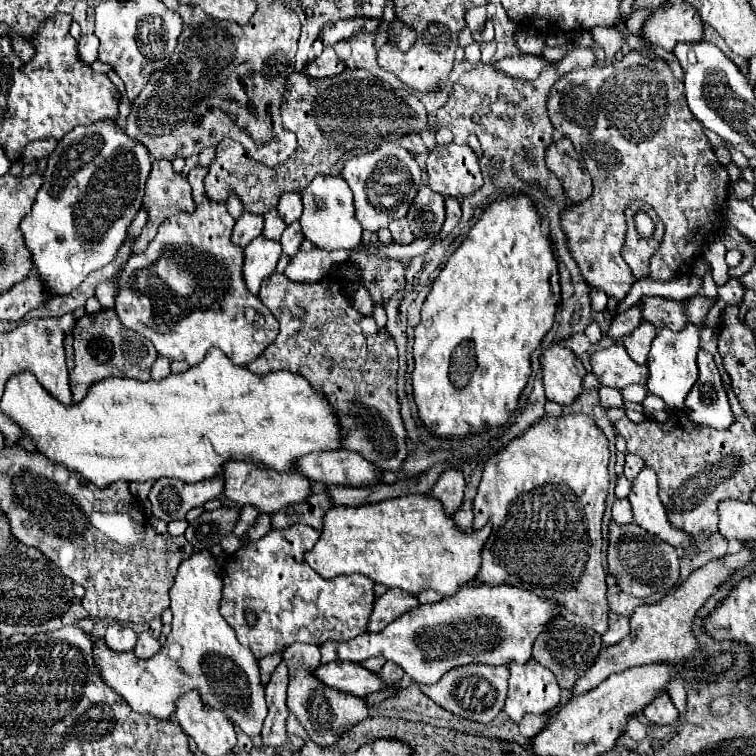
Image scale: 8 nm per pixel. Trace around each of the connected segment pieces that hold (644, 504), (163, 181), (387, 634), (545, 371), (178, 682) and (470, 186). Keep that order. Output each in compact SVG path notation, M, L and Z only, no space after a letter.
M645 467L637 479L633 481L633 489L629 495L629 501L633 505L633 517L639 527L643 527L647 533L667 541L673 547L683 547L685 551L695 553L695 547L691 549L691 535L687 531L677 529L669 523L667 511L663 509L663 503L657 495L657 475L653 469Z
M167 159L153 161L151 173L149 173L147 183L145 183L143 209L147 211L147 223L145 223L145 227L143 227L143 233L137 237L137 241L135 241L135 245L133 245L133 253L141 253L141 251L147 249L149 241L155 237L155 231L157 231L159 223L161 223L167 215L173 215L173 213L179 213L179 211L185 211L185 213L194 212L195 203L187 178L183 177L181 173L173 171L171 161L167 161Z
M467 585L461 587L457 593L443 597L439 603L421 605L407 615L401 615L393 623L389 623L379 633L363 633L351 641L335 643L327 641L321 649L321 663L339 661L353 661L361 663L369 657L383 655L385 659L401 665L405 673L419 685L433 685L437 683L443 673L469 663L485 663L485 665L507 665L507 663L527 663L531 657L531 647L537 635L545 629L559 615L559 603L555 599L545 599L535 595L533 591L525 591L513 585Z
M553 343L541 353L541 377L545 395L549 401L559 405L571 405L575 397L581 393L583 377L585 377L583 363L573 355L573 351L561 343Z
M207 549L195 551L189 559L185 559L179 565L175 583L171 587L171 611L173 611L171 627L173 629L171 629L165 645L161 647L161 651L157 655L153 655L151 659L141 661L135 657L135 653L111 651L103 643L103 639L95 639L95 661L99 663L99 671L105 679L105 683L113 691L117 691L137 713L145 713L145 715L151 715L157 719L169 719L175 713L177 699L181 695L185 695L187 691L195 689L195 691L199 691L203 705L223 711L225 717L231 719L231 723L235 723L243 733L247 733L249 737L255 737L255 735L261 735L261 727L267 717L265 685L261 683L257 657L251 653L249 647L243 647L237 641L233 627L229 627L219 613L221 589L223 589L223 581L219 577L219 569L217 569L213 555Z
M437 145L427 157L429 187L443 197L465 197L483 185L479 159L469 145Z

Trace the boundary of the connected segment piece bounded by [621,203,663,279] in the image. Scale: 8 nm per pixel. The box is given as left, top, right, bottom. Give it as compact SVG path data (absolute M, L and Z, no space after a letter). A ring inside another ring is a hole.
M631 203L631 207L627 207L627 239L625 239L625 245L623 245L623 259L627 261L627 265L635 271L635 277L641 279L641 277L647 277L647 267L649 267L649 259L655 251L655 247L659 247L661 243L661 237L663 237L663 223L661 219L655 215L655 211L651 207L647 207L645 203ZM637 211L645 211L653 223L655 223L655 229L653 229L653 235L651 237L641 237L637 227L635 227L635 213Z

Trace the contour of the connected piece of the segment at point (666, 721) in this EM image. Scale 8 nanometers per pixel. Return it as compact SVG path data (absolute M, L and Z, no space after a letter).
M659 695L659 699L655 699L655 703L649 703L643 713L655 725L673 725L679 719L679 713L669 695Z

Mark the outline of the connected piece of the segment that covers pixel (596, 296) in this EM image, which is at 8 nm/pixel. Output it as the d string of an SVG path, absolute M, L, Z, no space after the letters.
M591 289L591 305L593 305L593 311L605 311L607 309L607 295L599 289Z

